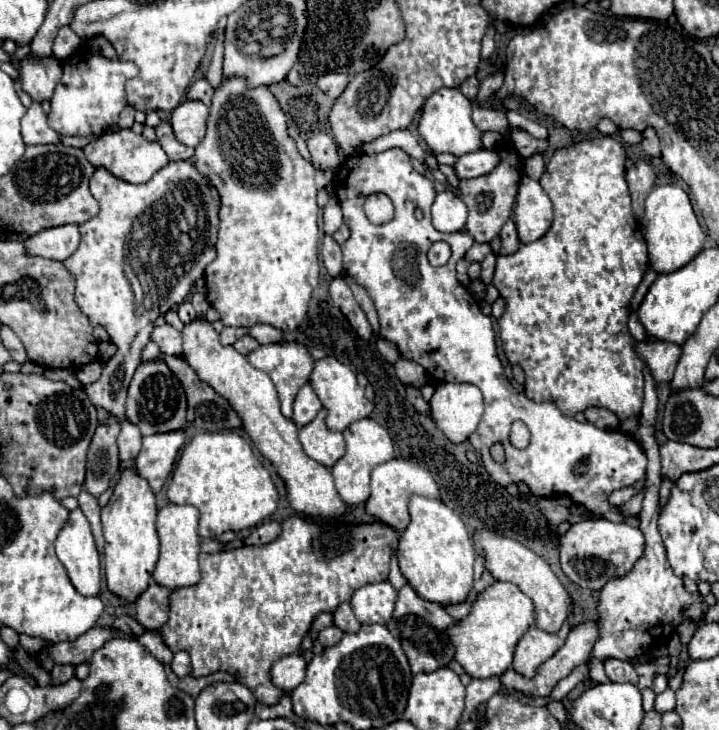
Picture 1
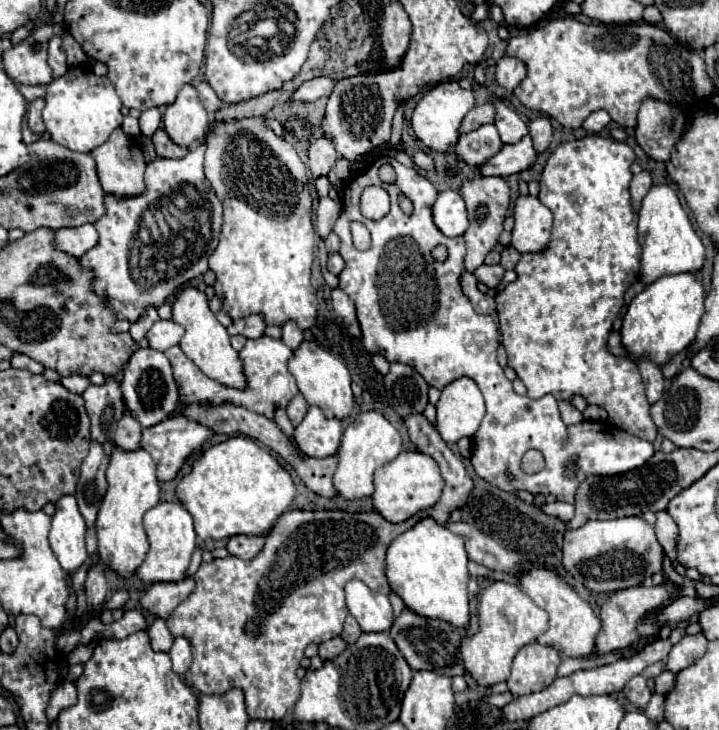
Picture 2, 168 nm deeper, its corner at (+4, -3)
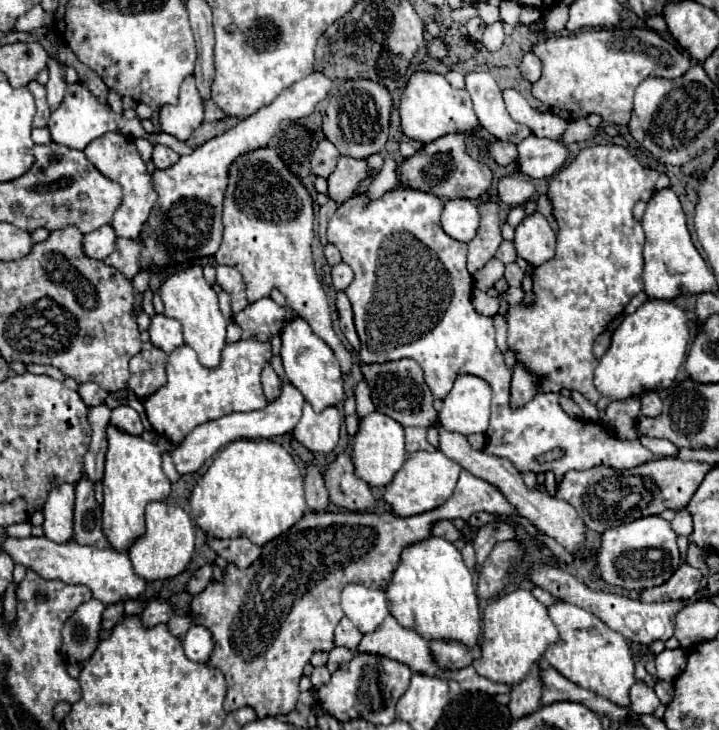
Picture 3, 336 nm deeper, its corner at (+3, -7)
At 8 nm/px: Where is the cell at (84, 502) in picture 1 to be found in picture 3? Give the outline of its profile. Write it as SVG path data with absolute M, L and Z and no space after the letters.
M96 598L80 604L76 614L64 622L62 652L68 662L88 660L100 642L100 620L104 604Z

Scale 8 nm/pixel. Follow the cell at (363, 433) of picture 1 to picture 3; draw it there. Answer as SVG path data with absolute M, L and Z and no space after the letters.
M380 412L368 414L360 424L358 434L352 438L352 460L356 474L370 486L388 486L406 458L408 454L404 448L404 426Z

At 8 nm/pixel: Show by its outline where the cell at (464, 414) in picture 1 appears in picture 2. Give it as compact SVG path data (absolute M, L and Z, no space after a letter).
M459 378L445 386L435 408L435 428L449 446L455 446L461 438L471 438L485 414L483 396L471 378Z

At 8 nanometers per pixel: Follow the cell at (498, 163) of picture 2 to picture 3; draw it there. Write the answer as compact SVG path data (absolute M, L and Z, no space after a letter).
M530 134L518 144L518 156L522 174L530 178L548 178L564 166L568 148L558 140L538 138Z

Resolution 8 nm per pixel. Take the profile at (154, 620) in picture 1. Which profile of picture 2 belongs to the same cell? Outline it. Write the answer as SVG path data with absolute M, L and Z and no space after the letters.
M193 578L181 582L157 582L141 596L141 608L155 618L167 618L195 588Z

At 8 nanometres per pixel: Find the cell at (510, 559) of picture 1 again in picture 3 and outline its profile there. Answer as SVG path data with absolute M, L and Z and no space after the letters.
M558 602L550 606L548 612L560 632L560 642L546 650L544 660L580 688L592 690L608 698L610 702L628 708L630 686L638 682L634 674L634 656L630 652L628 640L608 628L604 622L600 622L600 618L596 618L592 612L586 612L584 608L578 608L574 604Z

